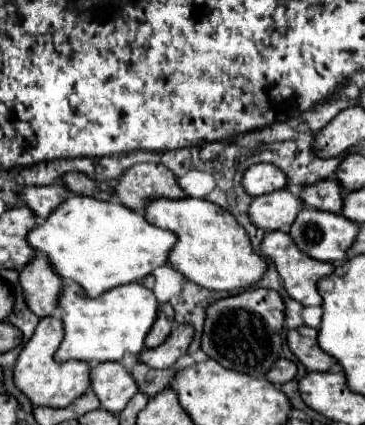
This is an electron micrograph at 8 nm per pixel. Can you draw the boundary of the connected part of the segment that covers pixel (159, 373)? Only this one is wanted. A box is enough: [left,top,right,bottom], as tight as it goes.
[131,360,177,396]

